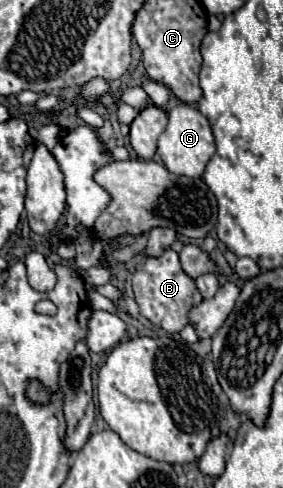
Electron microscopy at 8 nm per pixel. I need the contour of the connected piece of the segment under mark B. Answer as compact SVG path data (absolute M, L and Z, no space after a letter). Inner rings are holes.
M169 248L159 258L149 258L143 264L143 268L133 274L133 292L141 316L171 334L179 334L189 324L187 312L191 310L191 296L195 290L197 290L195 282L183 272L179 264L179 256L173 248Z

